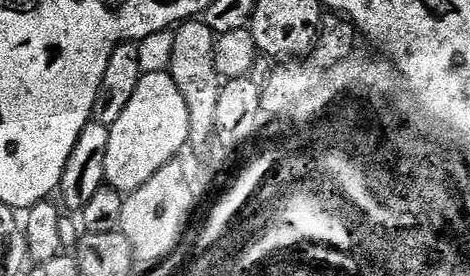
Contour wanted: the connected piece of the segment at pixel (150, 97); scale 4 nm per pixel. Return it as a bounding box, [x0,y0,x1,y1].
[105,71,191,194]

